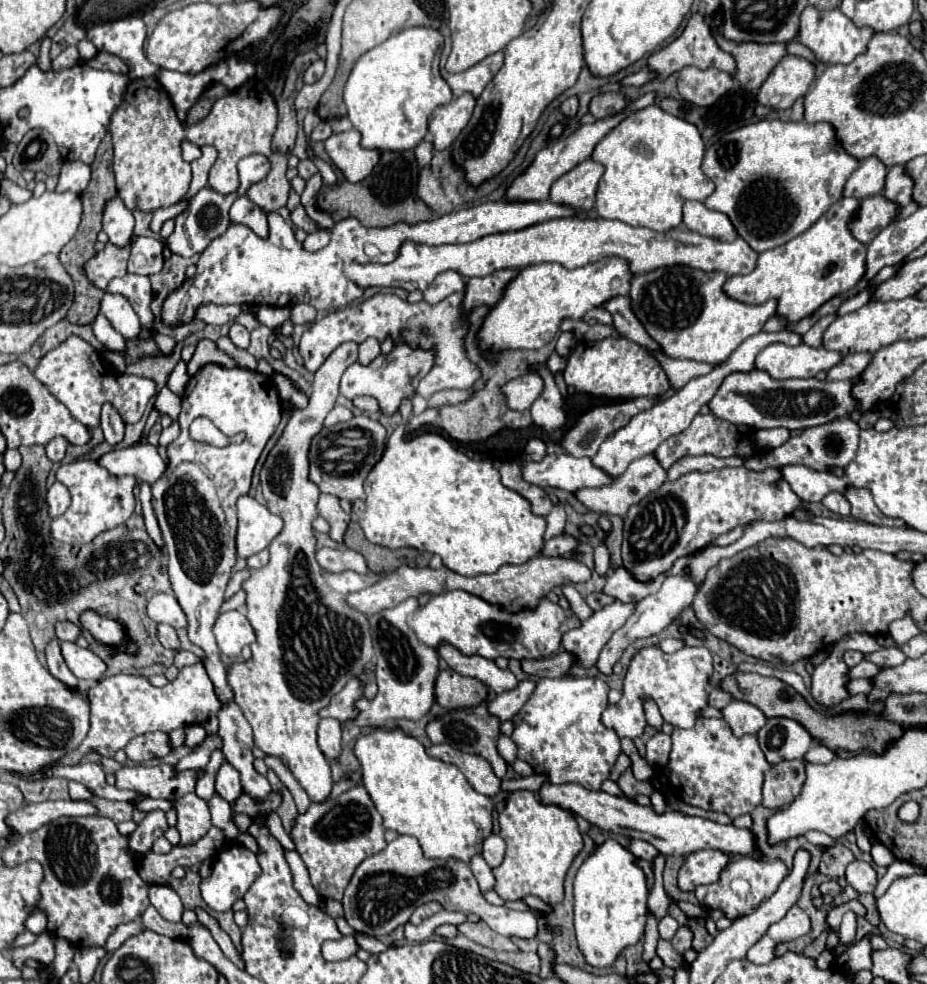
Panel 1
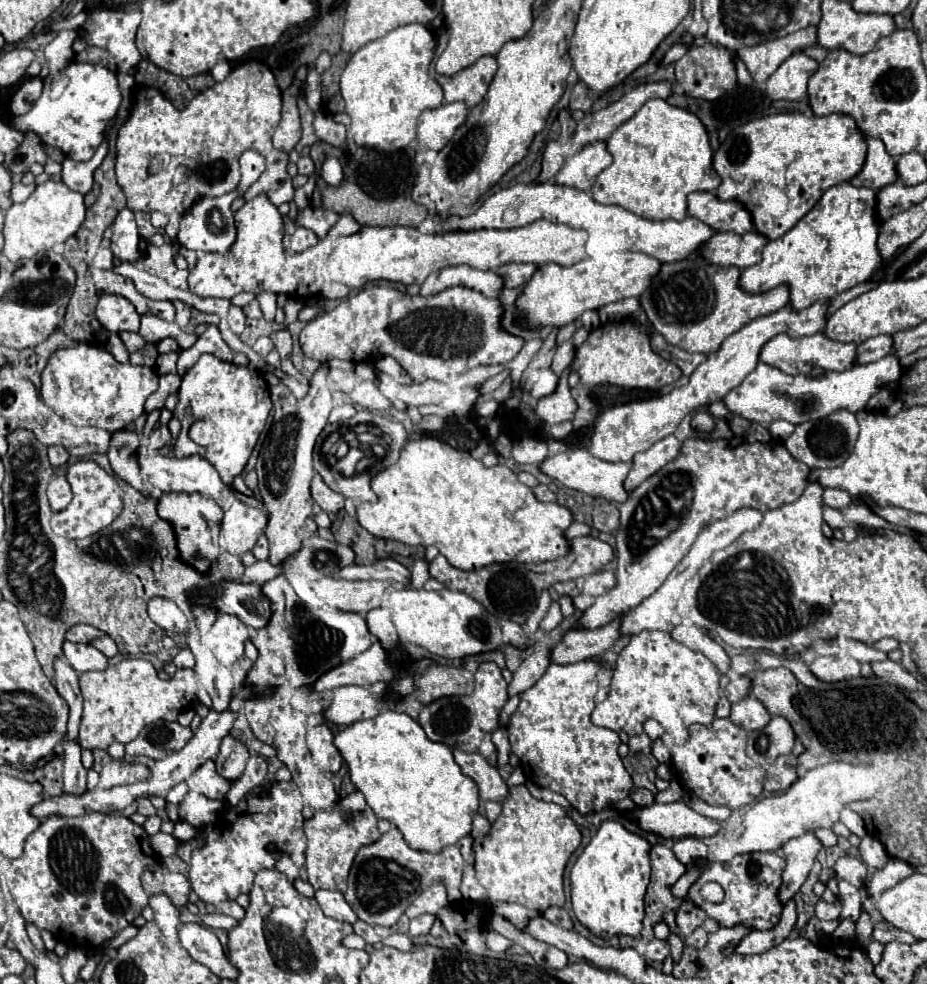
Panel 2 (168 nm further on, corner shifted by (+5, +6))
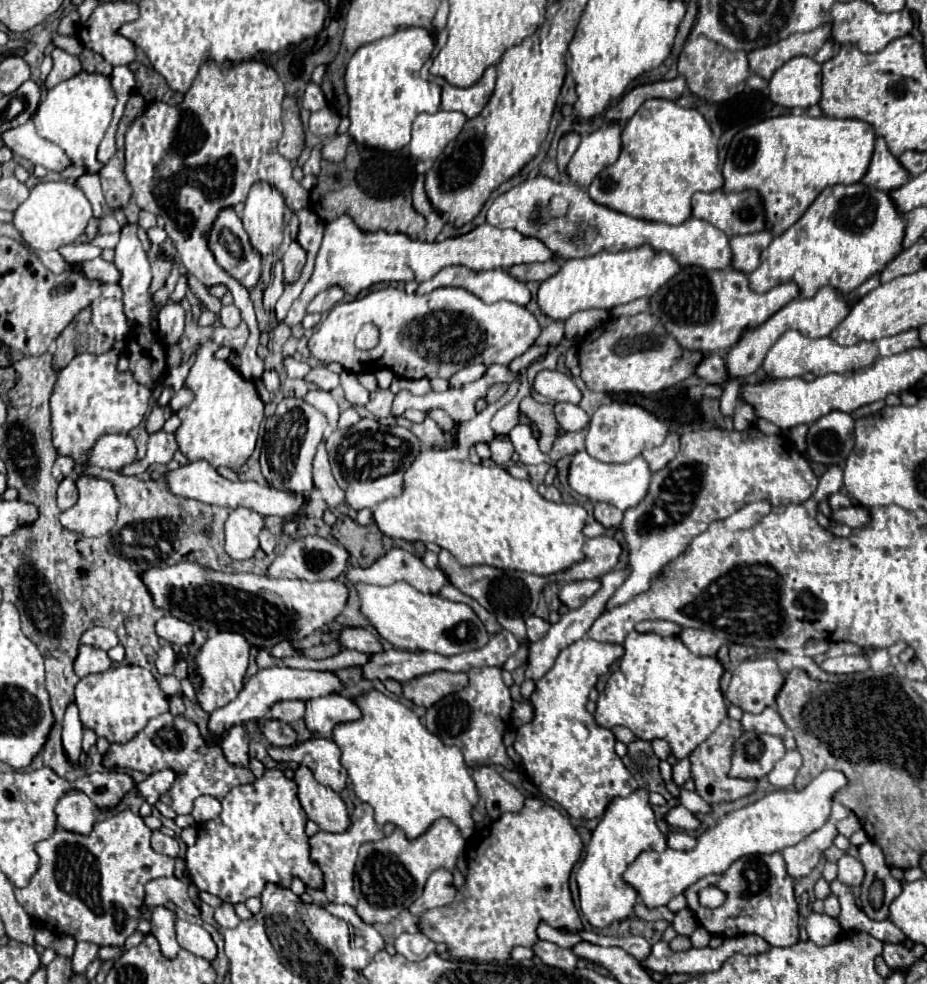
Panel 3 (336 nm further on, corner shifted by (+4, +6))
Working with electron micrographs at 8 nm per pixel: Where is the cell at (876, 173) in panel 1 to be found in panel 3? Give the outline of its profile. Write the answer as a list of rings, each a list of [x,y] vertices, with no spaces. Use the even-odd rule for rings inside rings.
[[[881,150],[873,154],[869,170],[861,182],[867,184],[869,188],[891,192],[903,186],[907,180],[909,180],[909,172],[899,164],[897,156],[893,156],[889,150]]]

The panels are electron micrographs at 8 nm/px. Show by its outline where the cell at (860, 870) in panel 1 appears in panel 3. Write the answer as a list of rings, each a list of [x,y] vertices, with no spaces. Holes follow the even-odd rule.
[[[843,854],[839,858],[837,866],[839,866],[837,880],[841,880],[847,886],[861,886],[863,876],[865,876],[865,870],[863,870],[863,864],[857,858],[853,858],[849,854]]]

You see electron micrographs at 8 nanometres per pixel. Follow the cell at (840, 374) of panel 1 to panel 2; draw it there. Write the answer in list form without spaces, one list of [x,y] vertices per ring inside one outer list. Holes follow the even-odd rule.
[[[886,334],[864,340],[862,344],[858,344],[856,362],[858,364],[868,364],[868,362],[874,362],[874,360],[880,360],[882,356],[892,352],[892,342],[894,342],[892,336],[886,336]]]

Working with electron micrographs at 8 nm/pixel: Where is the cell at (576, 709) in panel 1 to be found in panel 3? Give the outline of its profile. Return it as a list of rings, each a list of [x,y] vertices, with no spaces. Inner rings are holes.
[[[577,640],[561,650],[553,668],[535,682],[535,692],[529,698],[533,706],[533,720],[517,730],[513,748],[521,756],[527,776],[541,790],[541,794],[557,802],[571,818],[597,818],[607,810],[611,800],[629,796],[639,788],[637,780],[627,772],[621,758],[613,750],[613,732],[597,726],[585,708],[589,690],[603,674],[609,672],[609,666],[619,656],[623,656],[623,646],[595,640]],[[575,722],[585,724],[589,730],[585,740],[577,740],[571,734]]]

